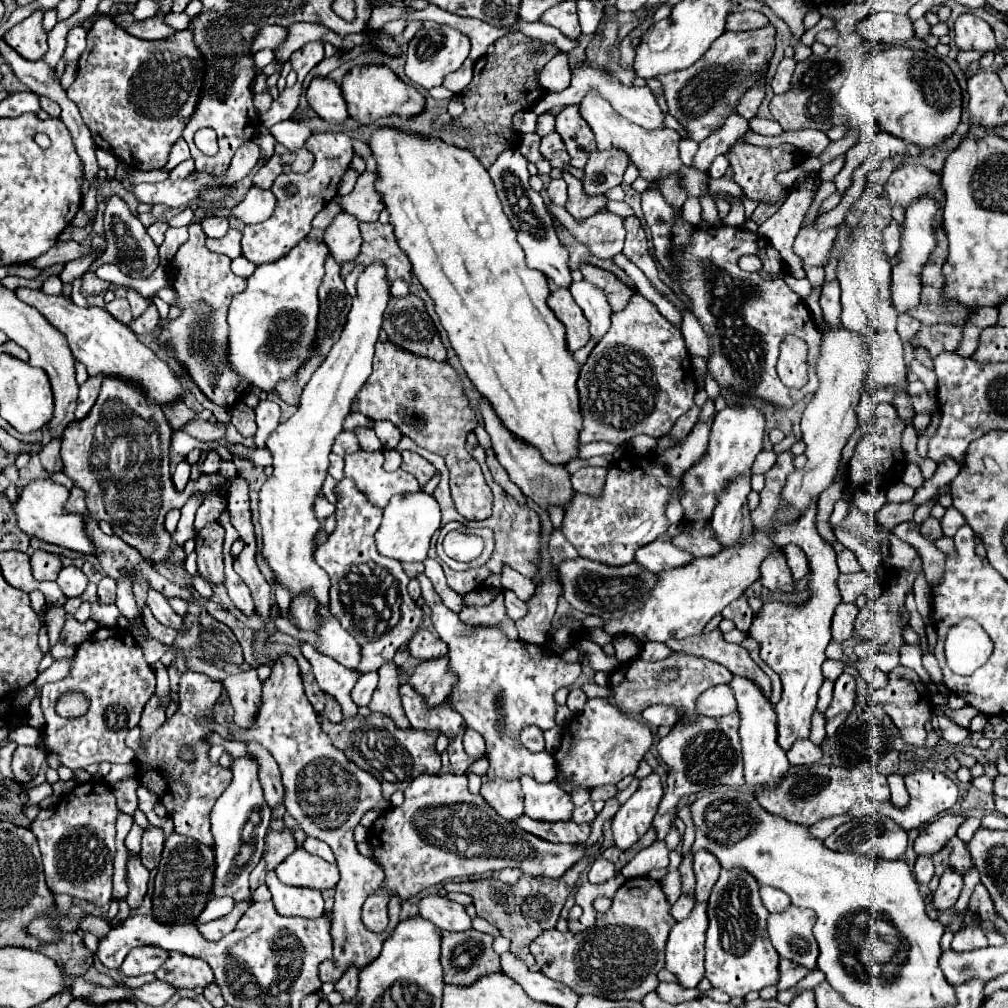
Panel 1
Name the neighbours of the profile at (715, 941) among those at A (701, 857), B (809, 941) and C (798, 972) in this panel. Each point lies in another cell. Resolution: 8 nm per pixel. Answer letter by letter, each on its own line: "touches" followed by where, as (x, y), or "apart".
A: touches (713, 884)
B: touches (770, 939)
C: touches (779, 971)

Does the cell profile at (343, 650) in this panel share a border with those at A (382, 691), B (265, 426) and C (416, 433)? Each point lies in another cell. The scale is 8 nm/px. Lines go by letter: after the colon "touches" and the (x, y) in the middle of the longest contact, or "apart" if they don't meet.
A: apart
B: touches (270, 434)
C: touches (371, 370)

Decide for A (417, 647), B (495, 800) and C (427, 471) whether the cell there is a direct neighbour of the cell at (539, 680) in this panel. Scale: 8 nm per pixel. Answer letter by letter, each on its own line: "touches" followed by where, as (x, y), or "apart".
A: touches (444, 642)
B: touches (501, 780)
C: apart

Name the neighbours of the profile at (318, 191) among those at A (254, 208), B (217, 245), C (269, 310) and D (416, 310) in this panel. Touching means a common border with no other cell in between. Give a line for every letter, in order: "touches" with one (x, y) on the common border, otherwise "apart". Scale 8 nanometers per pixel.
A: touches (272, 211)
B: touches (240, 243)
C: touches (284, 255)
D: apart

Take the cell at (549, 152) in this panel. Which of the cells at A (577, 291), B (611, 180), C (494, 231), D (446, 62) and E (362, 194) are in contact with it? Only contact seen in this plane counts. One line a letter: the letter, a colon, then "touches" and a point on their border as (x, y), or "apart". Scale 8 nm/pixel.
A: apart
B: touches (584, 174)
C: apart
D: apart
E: apart

